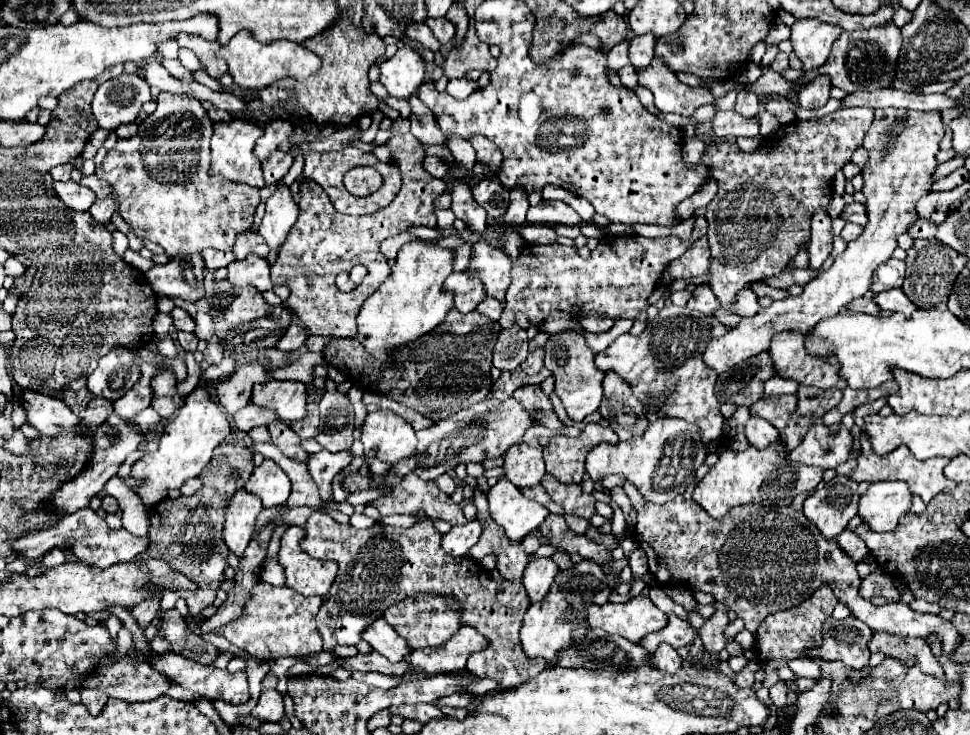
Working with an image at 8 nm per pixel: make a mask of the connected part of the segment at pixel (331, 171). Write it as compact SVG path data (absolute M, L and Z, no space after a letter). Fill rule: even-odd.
M346 147L346 149L342 149L342 151L332 151L332 153L306 153L306 155L304 155L304 161L306 161L306 165L304 165L304 177L316 181L316 183L328 193L328 197L330 197L332 205L336 207L336 211L348 213L348 215L374 213L374 211L386 207L388 203L394 201L394 197L398 195L400 185L402 185L400 175L394 173L394 167L392 167L392 165L384 165L384 167L380 169L384 183L382 183L382 187L380 187L376 193L372 193L372 195L368 195L368 197L354 197L352 193L348 193L346 187L344 187L344 183L342 183L344 173L346 173L348 169L356 167L356 165L376 165L376 163L378 163L378 159L376 159L372 153L362 153L360 149L352 149L352 147Z

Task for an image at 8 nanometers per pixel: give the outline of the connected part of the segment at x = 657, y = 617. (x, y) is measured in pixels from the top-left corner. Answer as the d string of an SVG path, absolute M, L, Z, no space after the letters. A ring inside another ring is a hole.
M638 595L626 603L588 603L586 613L590 627L626 637L636 645L644 635L658 631L668 623L666 613L662 613L646 595Z

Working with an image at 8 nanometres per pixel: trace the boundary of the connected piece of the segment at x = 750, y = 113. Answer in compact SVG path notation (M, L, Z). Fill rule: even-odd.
M740 91L734 109L736 109L736 113L740 113L742 117L756 117L758 111L760 111L758 97L756 97L752 91Z

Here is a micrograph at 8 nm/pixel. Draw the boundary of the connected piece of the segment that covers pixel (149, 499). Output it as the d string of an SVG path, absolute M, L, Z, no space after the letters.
M196 387L180 407L178 415L166 425L164 435L160 439L160 447L156 453L146 453L140 461L132 465L132 475L142 479L144 485L138 489L144 505L156 505L166 497L166 489L180 489L186 479L198 477L206 463L212 459L212 451L230 435L230 419L216 405L210 391L206 387Z

